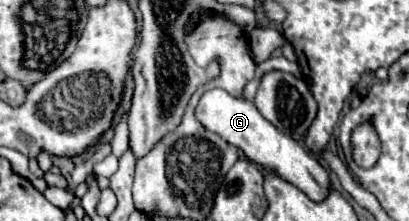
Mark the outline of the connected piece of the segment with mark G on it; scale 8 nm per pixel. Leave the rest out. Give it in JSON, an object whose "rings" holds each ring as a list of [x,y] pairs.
{"rings":[[[210,89],[202,95],[202,99],[196,107],[196,119],[208,131],[218,133],[222,139],[226,139],[228,143],[242,149],[246,153],[246,157],[250,161],[258,163],[260,167],[264,167],[264,171],[276,173],[284,181],[296,185],[312,201],[324,201],[324,197],[328,197],[330,185],[332,185],[328,169],[324,169],[318,163],[318,159],[312,157],[310,153],[306,153],[292,137],[280,133],[270,121],[266,121],[254,103],[236,99],[230,93],[226,93],[224,89]]]}

